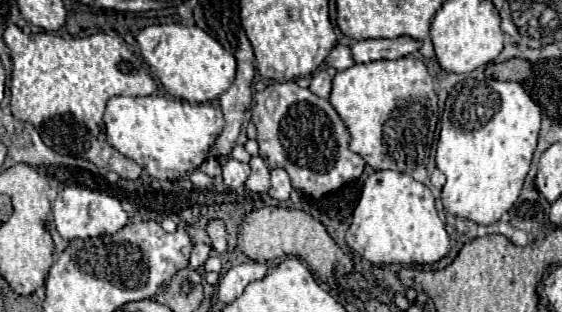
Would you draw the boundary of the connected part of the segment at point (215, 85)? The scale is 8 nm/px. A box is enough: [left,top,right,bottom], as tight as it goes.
[136,25,236,103]

